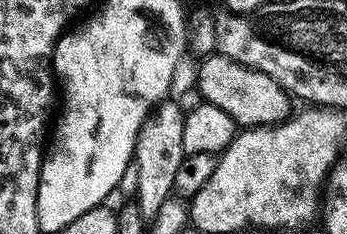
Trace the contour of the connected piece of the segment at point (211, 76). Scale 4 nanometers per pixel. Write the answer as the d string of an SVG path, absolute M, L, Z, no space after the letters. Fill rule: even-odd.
M209 54L203 59L200 71L196 74L196 86L200 89L203 101L222 108L235 120L237 127L275 126L284 122L293 113L290 95L270 76L260 70L253 70L251 66L243 66L238 60L221 54Z

